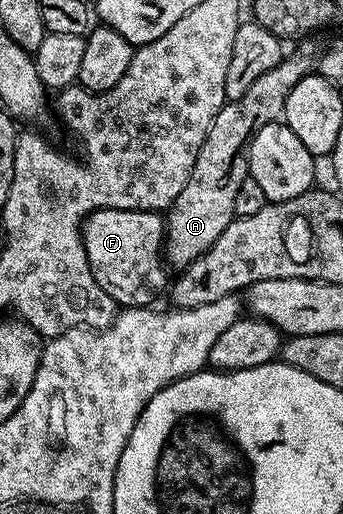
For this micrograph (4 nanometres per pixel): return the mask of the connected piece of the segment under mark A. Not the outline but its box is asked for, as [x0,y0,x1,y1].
[165,39,317,267]

